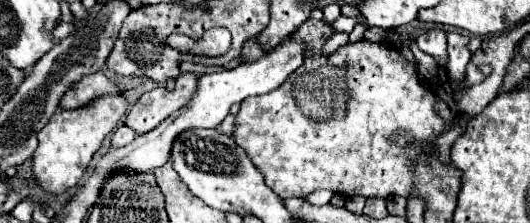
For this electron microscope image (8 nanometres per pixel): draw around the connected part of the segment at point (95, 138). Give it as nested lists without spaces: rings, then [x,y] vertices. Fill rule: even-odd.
[[[104,95],[102,99],[96,99],[88,107],[80,107],[78,111],[58,111],[58,115],[52,115],[50,123],[38,133],[38,151],[32,157],[32,177],[36,183],[52,195],[64,193],[70,187],[78,185],[82,179],[90,159],[94,153],[102,147],[102,141],[108,133],[112,133],[118,127],[118,121],[126,113],[126,99],[124,95]]]

